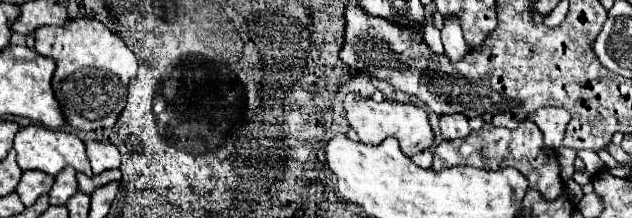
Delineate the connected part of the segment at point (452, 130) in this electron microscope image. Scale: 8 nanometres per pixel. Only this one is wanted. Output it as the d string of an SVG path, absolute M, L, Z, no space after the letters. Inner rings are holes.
M446 114L440 116L440 130L442 130L442 138L444 140L458 140L458 138L466 138L466 134L470 134L470 126L468 126L468 118L462 114Z

